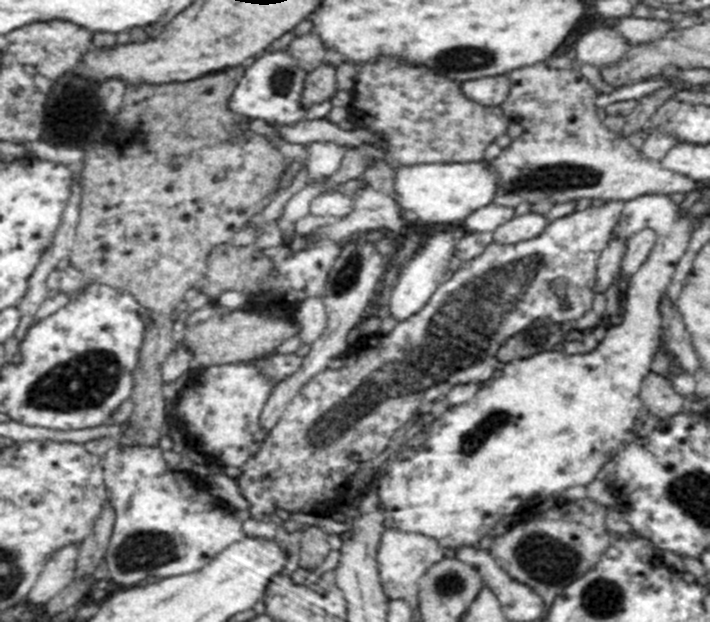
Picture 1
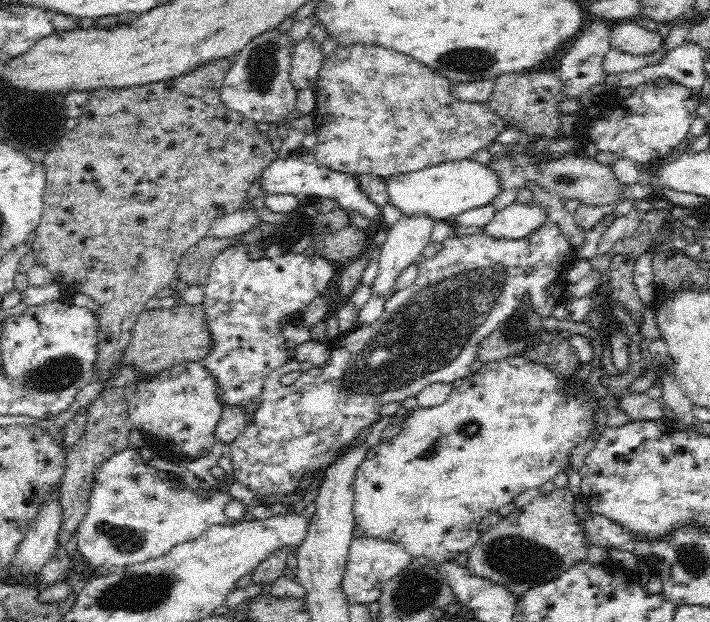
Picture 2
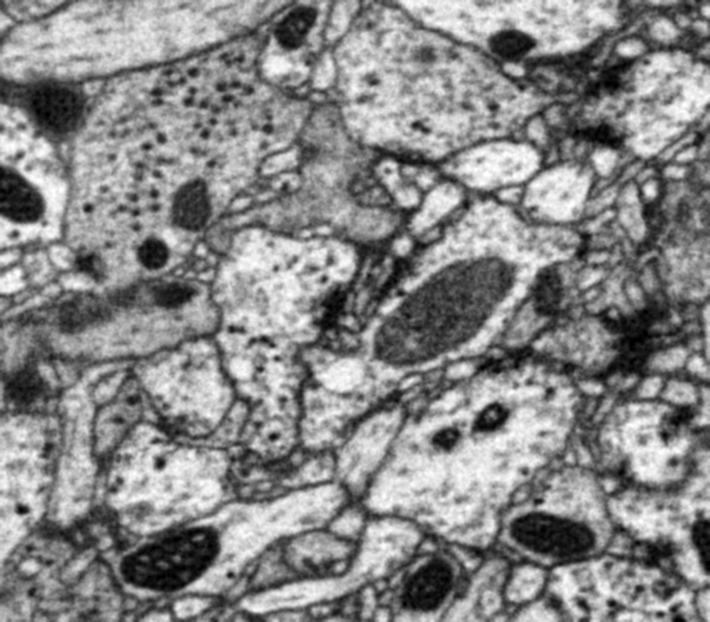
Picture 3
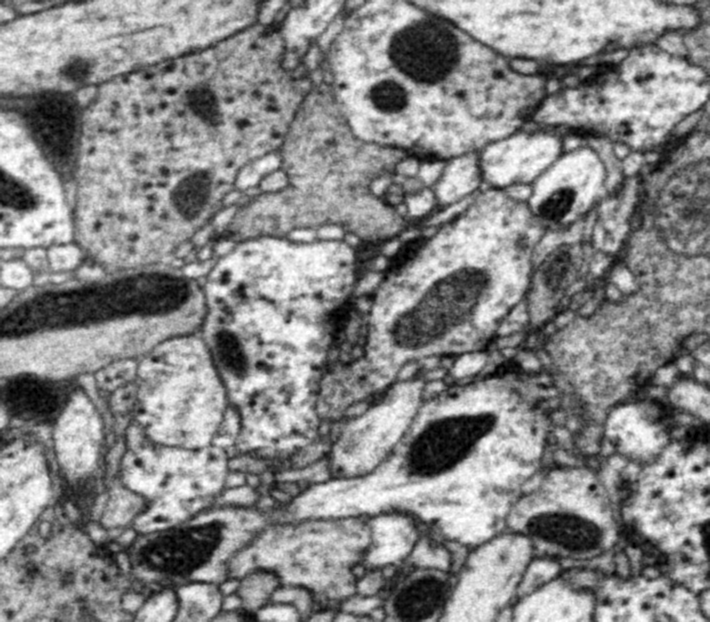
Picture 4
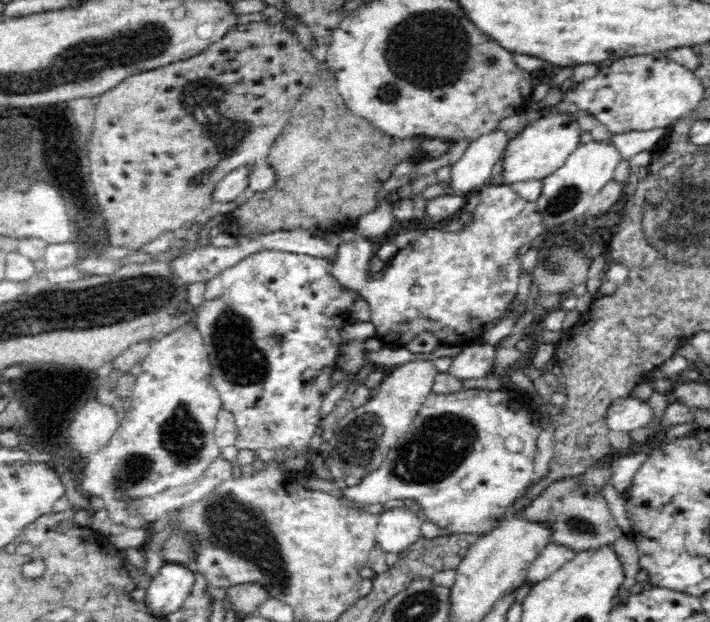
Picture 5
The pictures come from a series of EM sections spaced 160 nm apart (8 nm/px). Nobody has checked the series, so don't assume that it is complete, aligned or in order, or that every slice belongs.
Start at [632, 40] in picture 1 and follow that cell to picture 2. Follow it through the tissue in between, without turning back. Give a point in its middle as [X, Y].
[628, 36]

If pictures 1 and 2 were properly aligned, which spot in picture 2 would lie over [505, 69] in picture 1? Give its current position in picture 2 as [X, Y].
[480, 73]

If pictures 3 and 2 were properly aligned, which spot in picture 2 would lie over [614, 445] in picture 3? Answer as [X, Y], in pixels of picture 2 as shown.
[593, 464]

